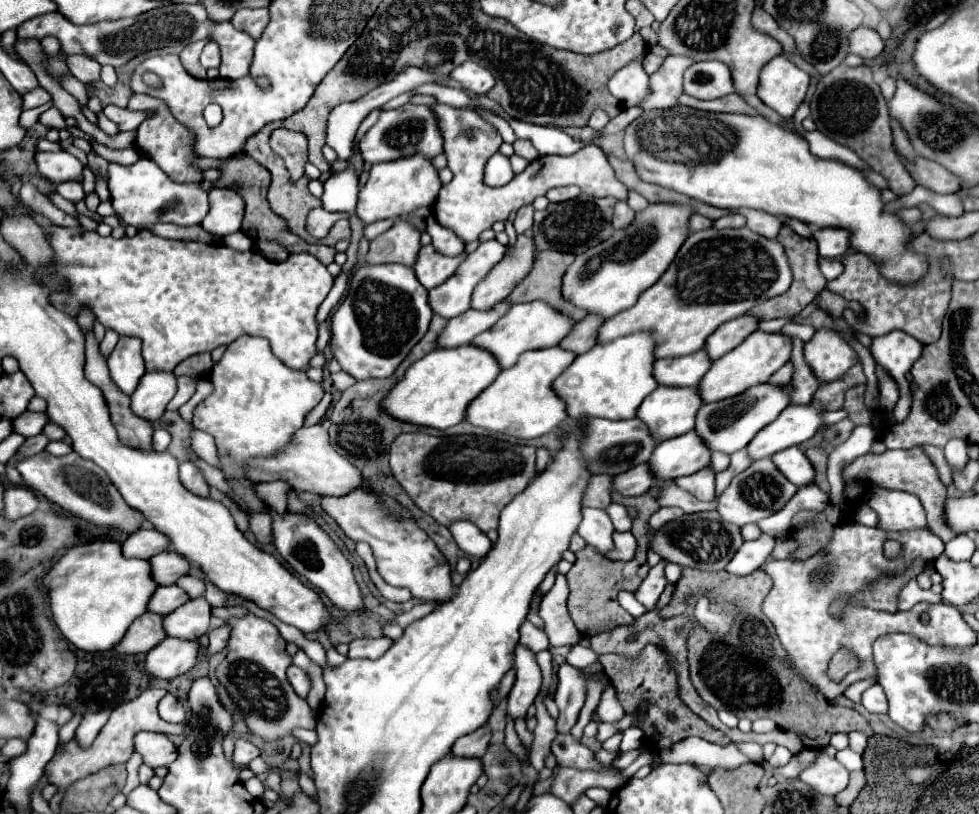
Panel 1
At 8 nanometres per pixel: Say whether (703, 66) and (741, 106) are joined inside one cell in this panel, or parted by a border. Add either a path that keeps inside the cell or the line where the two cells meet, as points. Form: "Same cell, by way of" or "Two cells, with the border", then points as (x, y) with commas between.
Two cells, with the border (683, 93), (686, 93), (686, 95), (689, 95), (690, 97), (701, 100), (716, 100), (731, 94), (737, 94)

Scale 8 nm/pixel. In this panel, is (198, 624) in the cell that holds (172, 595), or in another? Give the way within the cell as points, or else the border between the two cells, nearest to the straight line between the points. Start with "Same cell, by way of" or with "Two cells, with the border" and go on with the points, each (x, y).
Two cells, with the border (164, 616), (169, 615), (170, 613), (172, 613), (172, 611), (178, 609), (178, 607), (185, 605), (188, 601), (190, 601), (192, 597)

